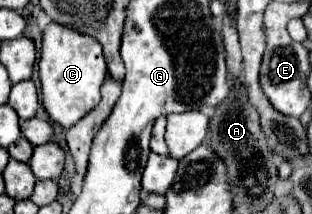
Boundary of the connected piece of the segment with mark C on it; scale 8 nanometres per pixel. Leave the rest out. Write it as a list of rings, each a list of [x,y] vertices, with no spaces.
[[[50,22],[46,26],[40,54],[40,82],[44,108],[54,122],[70,128],[76,124],[76,120],[80,120],[80,116],[86,116],[100,102],[100,86],[106,78],[106,72],[108,70],[100,42],[58,22]]]

